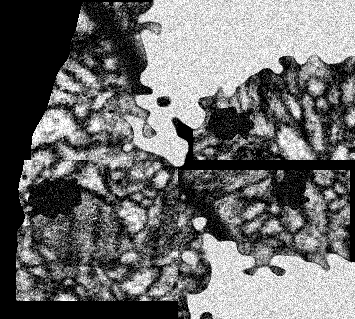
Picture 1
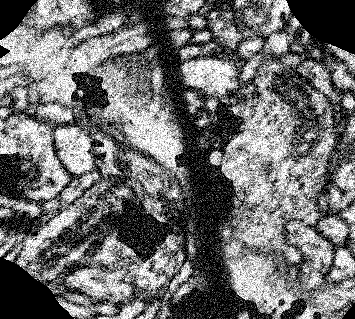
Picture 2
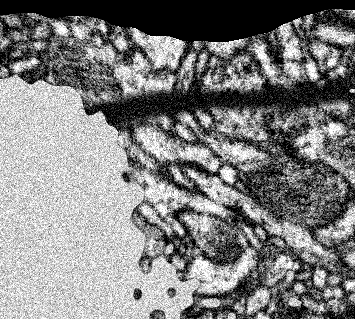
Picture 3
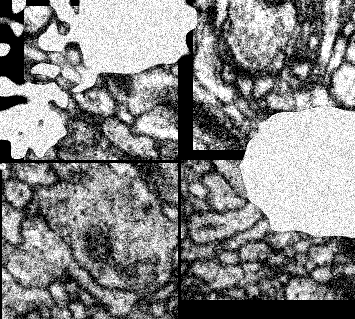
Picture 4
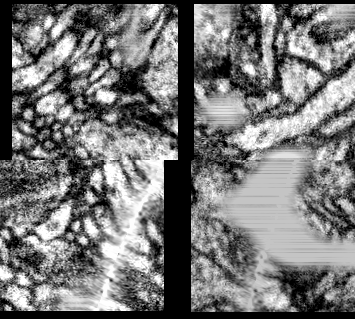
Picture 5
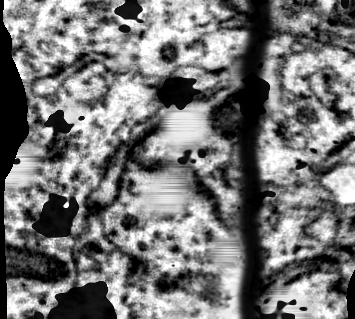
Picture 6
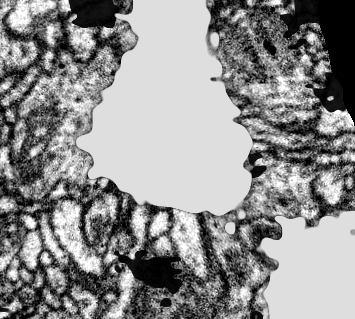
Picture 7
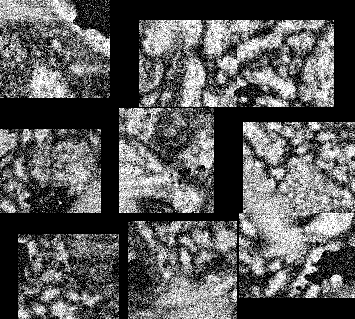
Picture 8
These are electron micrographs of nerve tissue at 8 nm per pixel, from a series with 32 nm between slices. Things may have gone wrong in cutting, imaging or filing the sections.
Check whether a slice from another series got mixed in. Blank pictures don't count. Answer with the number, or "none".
6

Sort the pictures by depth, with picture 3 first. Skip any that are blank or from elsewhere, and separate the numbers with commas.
3, 7, 2, 4, 5, 1, 8

